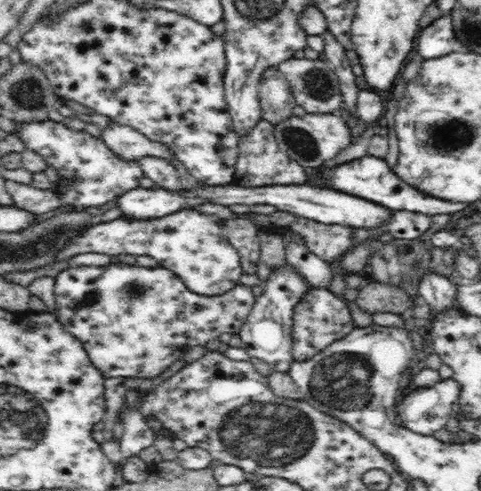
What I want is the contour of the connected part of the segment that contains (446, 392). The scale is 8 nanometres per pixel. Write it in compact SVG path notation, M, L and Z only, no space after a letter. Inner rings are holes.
M453 379L441 380L434 386L418 387L397 404L402 426L412 432L432 435L442 430L452 411L452 403L459 399L460 385Z

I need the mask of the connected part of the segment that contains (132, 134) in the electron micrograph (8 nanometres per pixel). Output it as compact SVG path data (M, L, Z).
M111 122L102 130L101 140L120 158L142 160L146 156L174 162L174 154L164 144L152 142L131 126Z

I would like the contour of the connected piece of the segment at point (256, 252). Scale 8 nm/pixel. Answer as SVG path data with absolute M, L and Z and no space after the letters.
M246 214L241 218L222 220L221 224L226 238L240 255L243 273L256 274L257 262L261 260L260 227Z

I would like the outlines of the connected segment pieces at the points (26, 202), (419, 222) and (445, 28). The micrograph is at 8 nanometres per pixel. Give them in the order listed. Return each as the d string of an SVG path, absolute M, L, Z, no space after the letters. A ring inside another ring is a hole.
M9 179L5 180L5 187L17 208L35 216L56 210L63 204L59 193L54 189L42 190Z
M398 210L391 212L386 228L394 238L414 240L424 234L430 225L431 218L426 214Z
M444 13L428 28L423 28L418 36L416 48L422 58L440 58L454 50L454 42L458 41L452 26L449 13Z

